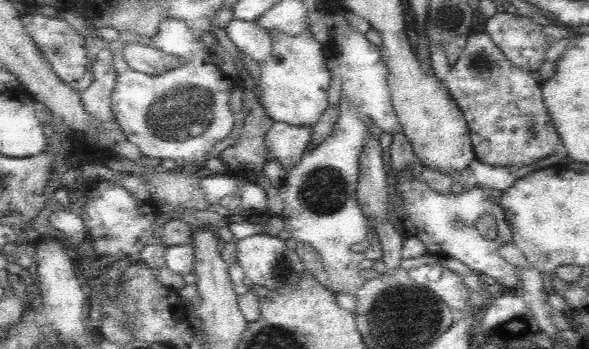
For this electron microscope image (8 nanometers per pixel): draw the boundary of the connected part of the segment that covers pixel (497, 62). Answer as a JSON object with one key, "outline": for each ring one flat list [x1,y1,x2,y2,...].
{"outline":[[486,32,469,34,464,50,454,66,450,66,442,83,464,114,475,158,483,164,523,168,525,164,541,161,541,158,547,158,561,148,561,138,551,124,549,111,541,100,541,88,535,88,541,83,531,77,531,71,519,68,507,60,503,51]]}

